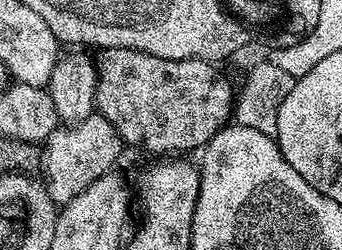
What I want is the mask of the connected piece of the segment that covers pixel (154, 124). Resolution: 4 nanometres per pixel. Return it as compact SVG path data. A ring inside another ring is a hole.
M107 48L97 57L98 65L98 85L94 95L97 115L103 116L118 132L119 138L127 145L135 144L138 148L143 148L146 152L162 152L158 154L190 154L193 148L202 150L206 143L212 139L219 130L225 128L232 116L232 109L236 103L236 92L230 89L230 84L226 81L226 76L221 72L221 67L215 66L209 60L169 60L168 58L156 58L152 54L137 52L131 48Z

